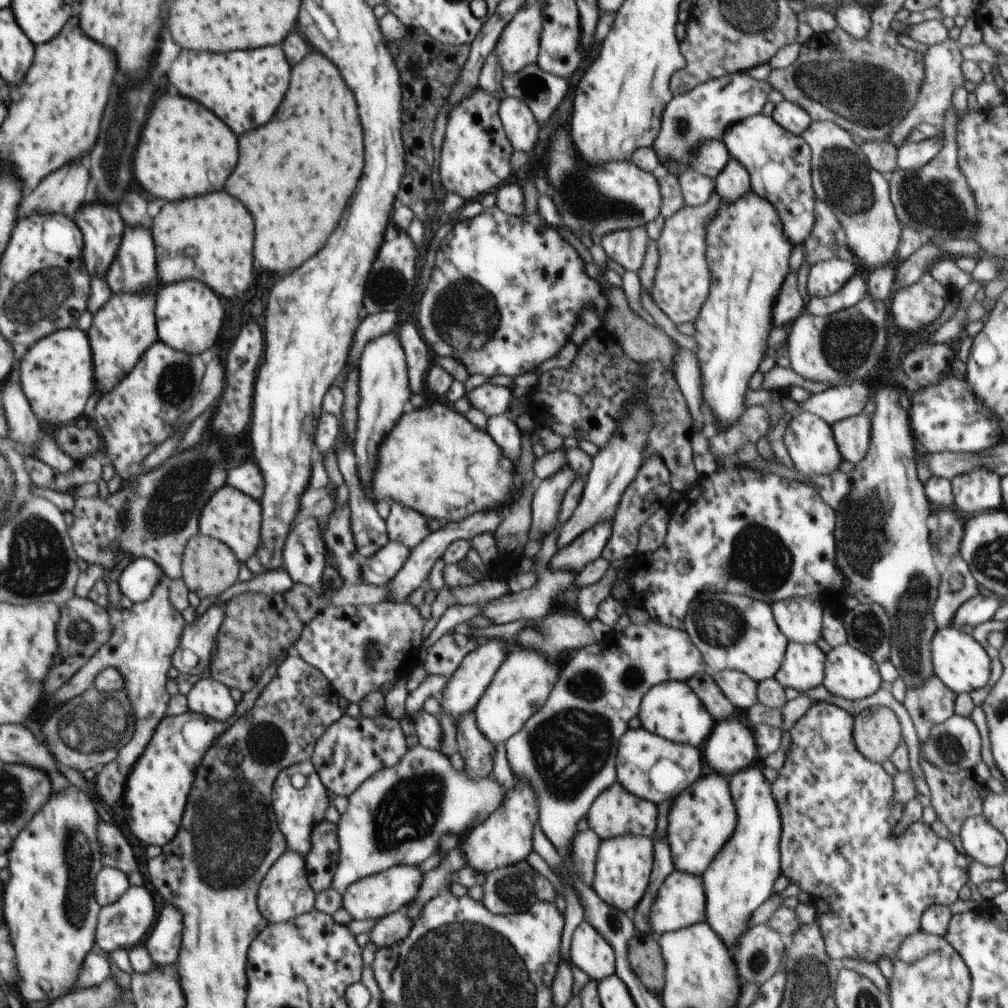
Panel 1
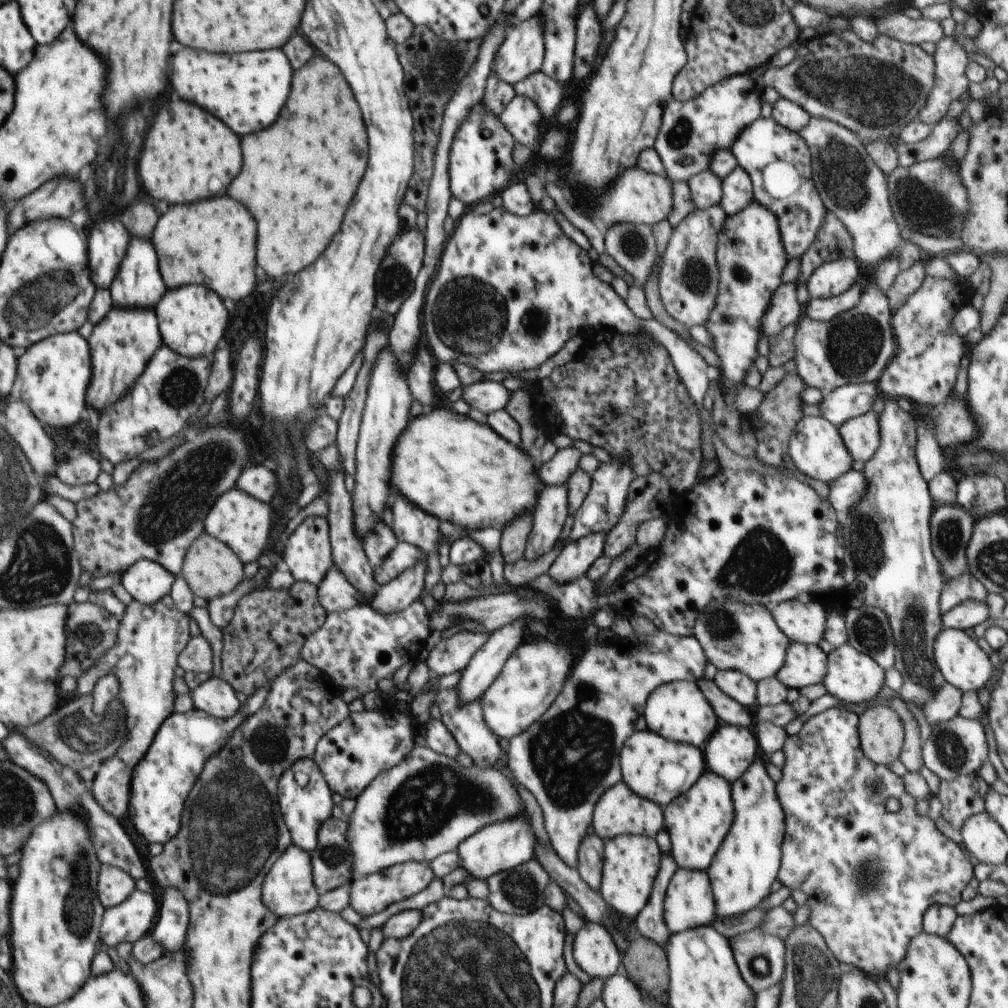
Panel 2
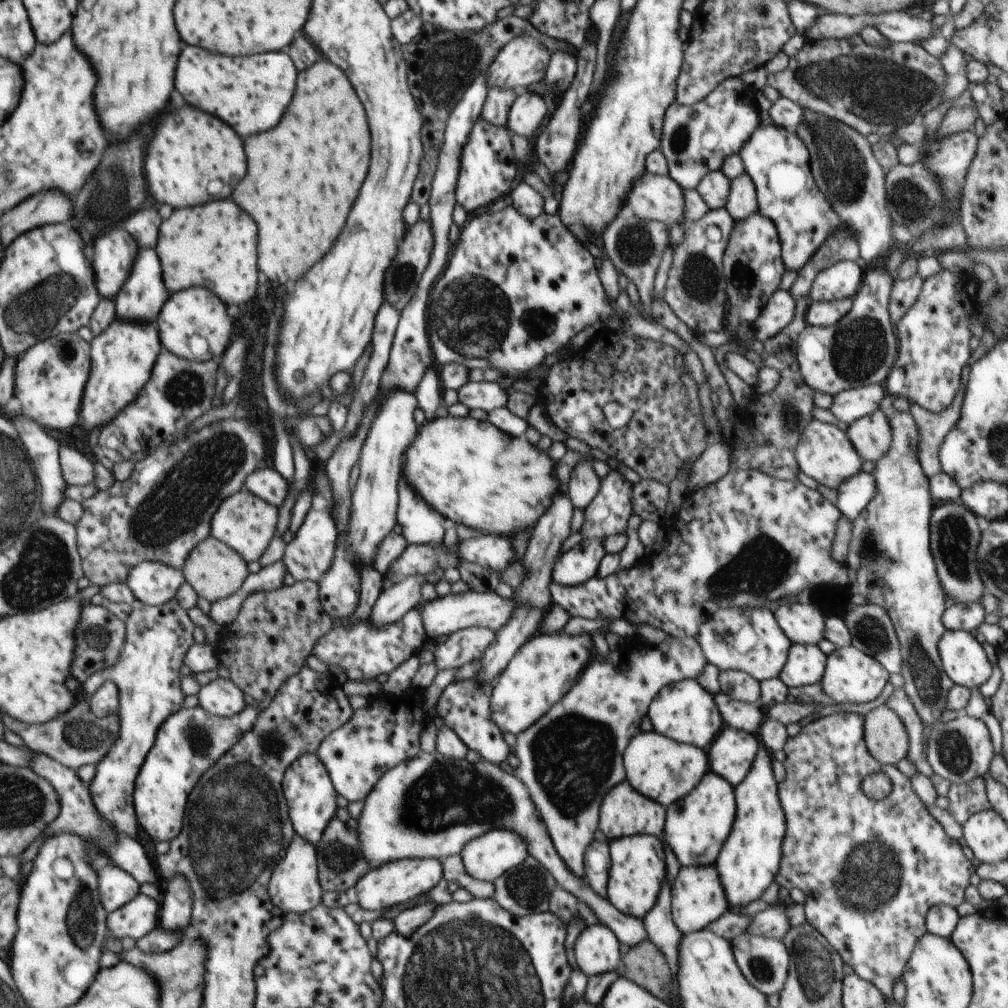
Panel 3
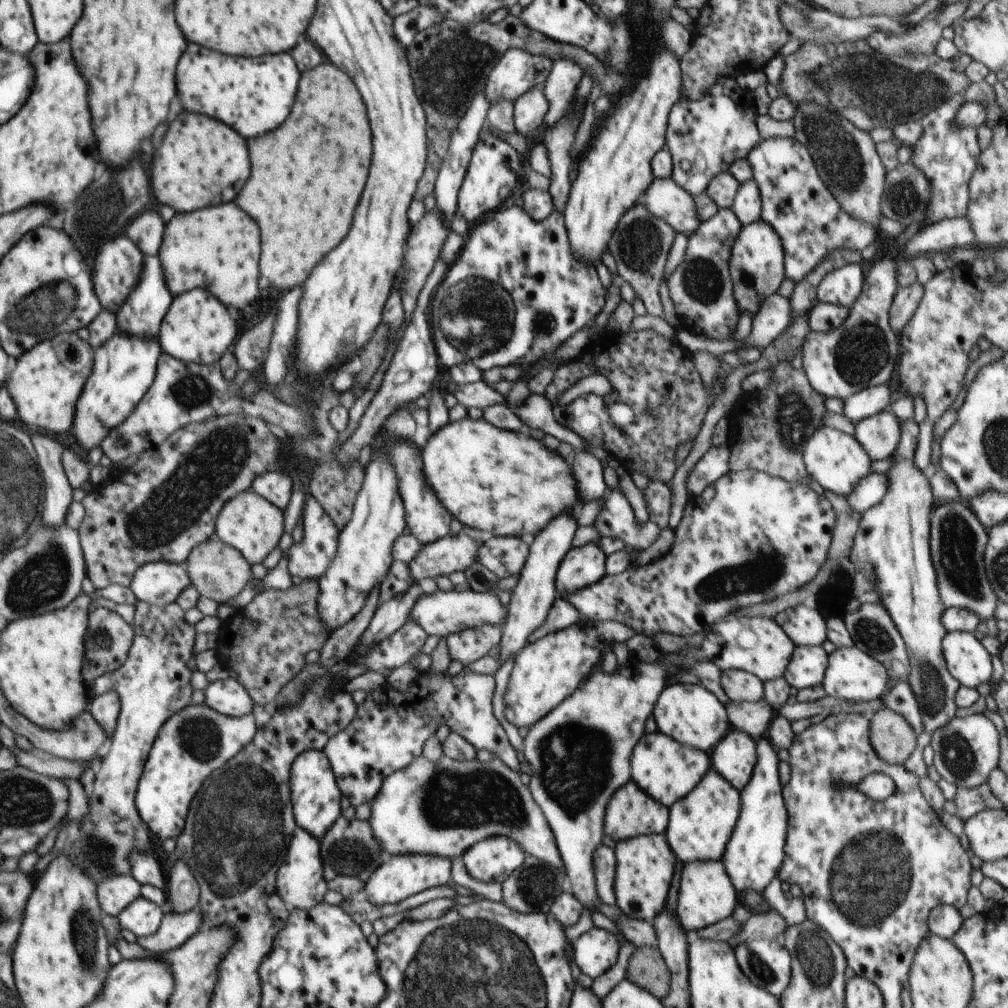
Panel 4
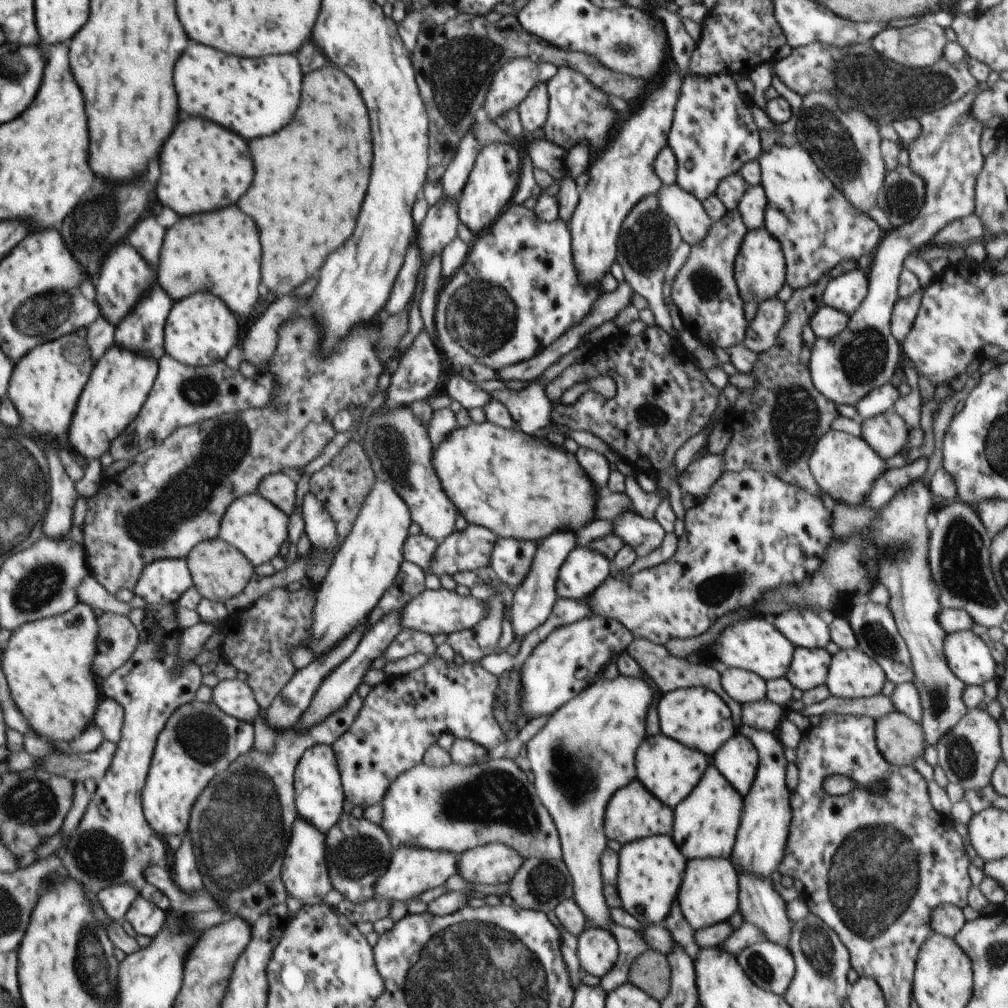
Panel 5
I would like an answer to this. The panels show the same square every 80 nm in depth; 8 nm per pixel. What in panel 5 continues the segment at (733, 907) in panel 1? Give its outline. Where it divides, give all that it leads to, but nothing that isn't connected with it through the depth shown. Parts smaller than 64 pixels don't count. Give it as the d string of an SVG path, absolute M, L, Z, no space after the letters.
M741 725L738 730L756 747L759 765L753 785L743 797L743 813L730 860L738 874L746 871L770 878L783 859L792 820L791 792L786 780L789 762L784 757L785 748L775 733L748 725Z

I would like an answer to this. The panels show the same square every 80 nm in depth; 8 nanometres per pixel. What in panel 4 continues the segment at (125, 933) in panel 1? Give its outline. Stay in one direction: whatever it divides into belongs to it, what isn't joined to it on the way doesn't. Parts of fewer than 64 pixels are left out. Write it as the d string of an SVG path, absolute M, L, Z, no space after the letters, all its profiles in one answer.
M140 895L117 917L122 929L128 929L137 937L146 938L154 935L162 926L162 911L155 901Z

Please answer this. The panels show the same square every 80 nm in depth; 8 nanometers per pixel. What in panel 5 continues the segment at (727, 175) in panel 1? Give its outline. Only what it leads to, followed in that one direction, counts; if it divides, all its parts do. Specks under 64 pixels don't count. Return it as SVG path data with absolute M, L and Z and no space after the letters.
M762 185L747 186L744 196L741 196L737 209L749 231L765 228L765 212L768 204Z

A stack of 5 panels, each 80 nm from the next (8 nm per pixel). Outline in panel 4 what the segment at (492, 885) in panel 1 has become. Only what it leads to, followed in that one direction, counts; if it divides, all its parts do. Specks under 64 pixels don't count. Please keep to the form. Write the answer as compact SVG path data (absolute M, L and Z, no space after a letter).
M526 855L524 862L501 883L503 900L512 910L521 913L550 913L554 901L562 893L571 892L571 884L565 870L545 863L531 855Z

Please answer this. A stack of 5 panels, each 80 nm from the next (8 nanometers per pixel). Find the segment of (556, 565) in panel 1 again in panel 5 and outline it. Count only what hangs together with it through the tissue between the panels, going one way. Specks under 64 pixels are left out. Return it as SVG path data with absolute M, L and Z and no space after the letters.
M576 545L560 567L556 592L560 599L586 599L612 574L612 562L603 554Z

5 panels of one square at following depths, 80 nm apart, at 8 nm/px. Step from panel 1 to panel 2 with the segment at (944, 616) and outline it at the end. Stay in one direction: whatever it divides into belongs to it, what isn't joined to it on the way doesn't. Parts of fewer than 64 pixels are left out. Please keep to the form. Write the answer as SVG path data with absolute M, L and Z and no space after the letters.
M970 572L960 575L960 578L954 580L948 579L941 594L941 614L968 599L986 603L987 594L984 585Z

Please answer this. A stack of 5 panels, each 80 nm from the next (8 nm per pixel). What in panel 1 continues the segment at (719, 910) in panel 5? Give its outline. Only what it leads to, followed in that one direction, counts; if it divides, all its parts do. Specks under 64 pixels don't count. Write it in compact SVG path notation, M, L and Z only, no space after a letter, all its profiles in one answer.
M675 871L664 880L660 886L650 914L648 914L648 928L650 935L660 936L669 931L676 931L686 926L693 926L698 922L706 921L706 896L704 896L704 886L701 876L686 874L686 872Z

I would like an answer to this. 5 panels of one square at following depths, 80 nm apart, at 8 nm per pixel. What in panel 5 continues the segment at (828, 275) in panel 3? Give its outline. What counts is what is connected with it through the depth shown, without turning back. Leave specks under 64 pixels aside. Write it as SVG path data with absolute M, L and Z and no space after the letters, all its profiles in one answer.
M859 269L832 279L823 292L824 305L852 316L869 291L868 277Z

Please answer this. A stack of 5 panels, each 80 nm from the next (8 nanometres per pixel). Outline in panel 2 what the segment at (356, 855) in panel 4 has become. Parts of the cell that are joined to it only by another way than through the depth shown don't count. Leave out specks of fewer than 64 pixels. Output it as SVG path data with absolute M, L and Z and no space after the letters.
M331 816L318 831L316 848L311 851L311 865L313 881L320 895L351 880L353 852L346 839L348 829L348 821Z

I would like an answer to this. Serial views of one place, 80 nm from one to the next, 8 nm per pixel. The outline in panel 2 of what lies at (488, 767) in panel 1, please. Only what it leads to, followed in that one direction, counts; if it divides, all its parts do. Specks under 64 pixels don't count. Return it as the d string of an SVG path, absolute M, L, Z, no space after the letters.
M443 688L437 692L436 704L440 708L443 723L449 728L456 739L462 752L468 753L473 758L473 764L478 767L497 766L504 758L504 752L500 747L498 736L489 729L483 717L481 698L469 703L461 703L457 688Z

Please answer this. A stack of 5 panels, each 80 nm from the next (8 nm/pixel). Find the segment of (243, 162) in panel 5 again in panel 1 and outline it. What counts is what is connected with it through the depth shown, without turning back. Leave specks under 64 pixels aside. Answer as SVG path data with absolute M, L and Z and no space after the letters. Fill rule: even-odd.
M164 94L156 102L140 136L140 144L134 158L134 178L150 196L166 200L184 200L222 190L236 164L236 136L228 126L222 124L220 118L216 118L210 110L188 98ZM182 154L186 154L186 168L182 168Z

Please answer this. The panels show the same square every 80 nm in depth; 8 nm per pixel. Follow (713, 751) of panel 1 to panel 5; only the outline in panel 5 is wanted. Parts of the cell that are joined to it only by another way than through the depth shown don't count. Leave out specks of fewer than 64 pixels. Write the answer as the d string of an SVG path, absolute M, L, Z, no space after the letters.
M736 732L716 751L711 761L740 796L748 794L759 765L759 754L751 740Z

